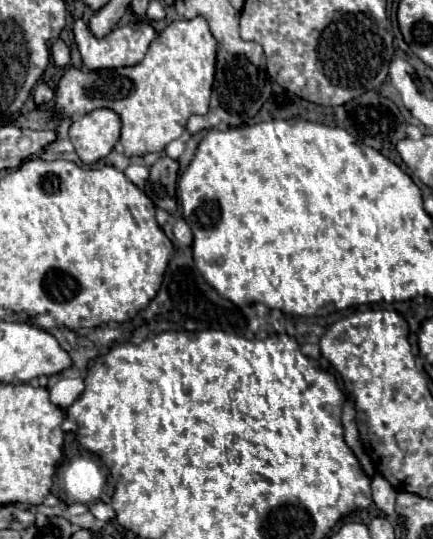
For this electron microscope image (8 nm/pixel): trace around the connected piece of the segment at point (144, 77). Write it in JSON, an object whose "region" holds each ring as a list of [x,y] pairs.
{"region":[[[203,17],[173,21],[149,45],[145,59],[133,67],[119,69],[67,69],[55,89],[55,115],[73,117],[93,109],[113,109],[121,117],[121,137],[115,150],[133,157],[161,153],[163,147],[179,139],[191,115],[205,115],[215,77],[217,41]]]}

